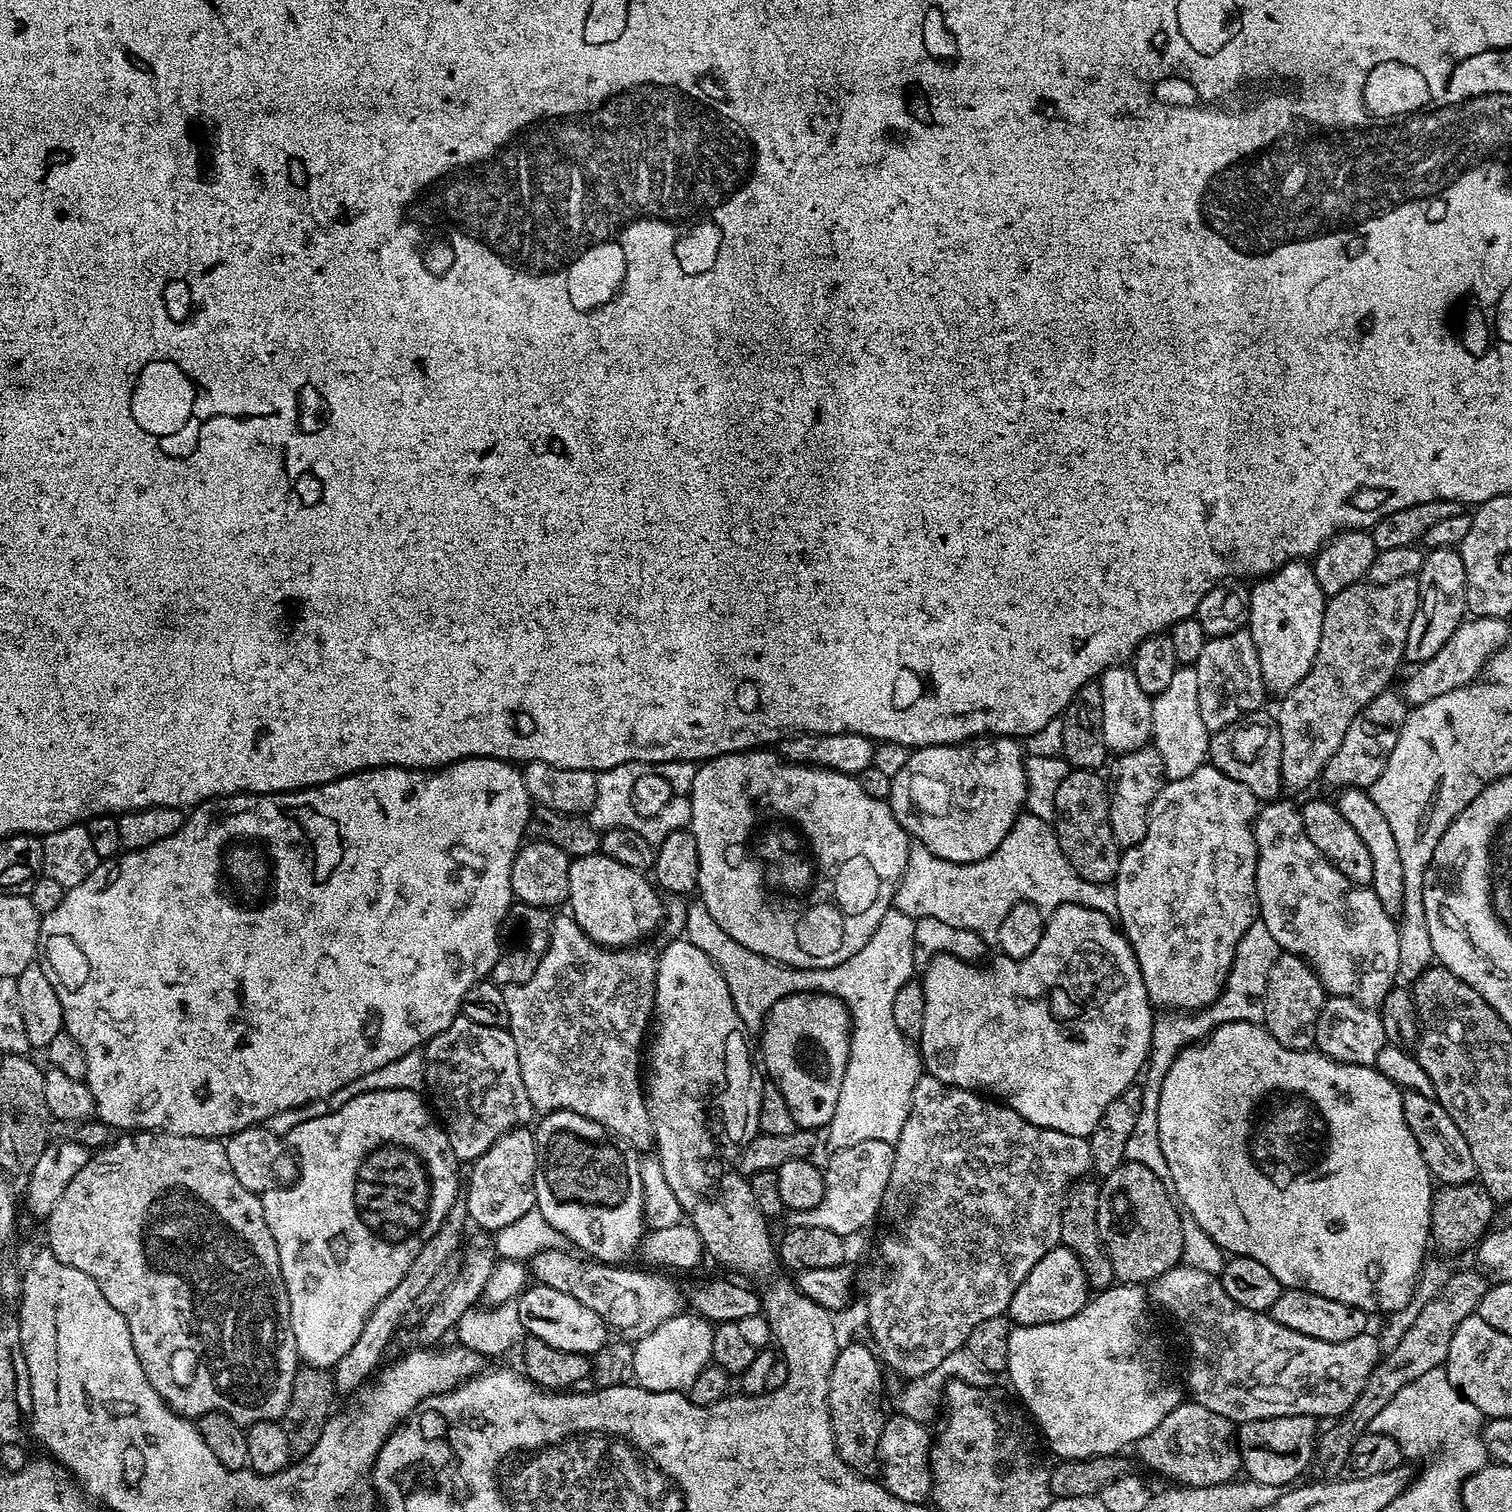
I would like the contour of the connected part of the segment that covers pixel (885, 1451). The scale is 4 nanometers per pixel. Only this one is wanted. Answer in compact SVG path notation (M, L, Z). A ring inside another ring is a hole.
M901 1414L889 1415L884 1422L880 1439L878 1472L885 1488L902 1502L925 1503L932 1494L932 1442L933 1433L923 1423Z

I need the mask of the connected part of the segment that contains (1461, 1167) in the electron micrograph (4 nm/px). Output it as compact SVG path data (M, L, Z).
M1405 1091L1402 1110L1406 1126L1410 1126L1414 1138L1420 1143L1422 1158L1428 1171L1441 1185L1471 1184L1477 1179L1474 1158L1470 1154L1470 1146L1466 1146L1466 1138L1462 1138L1462 1130L1458 1130L1454 1118L1446 1114L1446 1110L1437 1102L1435 1096Z

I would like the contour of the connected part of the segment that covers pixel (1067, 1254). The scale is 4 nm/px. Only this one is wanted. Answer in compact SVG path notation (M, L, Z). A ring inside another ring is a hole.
M1058 1246L1042 1258L1038 1258L1034 1270L1022 1278L1022 1286L1014 1290L1014 1298L1010 1298L1010 1306L1006 1313L1009 1321L1016 1326L1038 1326L1050 1322L1062 1322L1066 1318L1074 1318L1082 1306L1090 1298L1090 1289L1086 1282L1086 1270L1082 1270L1082 1262L1066 1247Z

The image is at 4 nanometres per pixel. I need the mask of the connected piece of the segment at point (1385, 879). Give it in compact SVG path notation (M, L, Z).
M1346 788L1335 797L1336 809L1350 822L1350 826L1362 838L1366 850L1370 854L1370 862L1374 866L1371 890L1378 894L1378 902L1382 902L1382 908L1392 917L1396 918L1404 911L1404 899L1406 898L1406 873L1402 871L1402 857L1398 854L1398 842L1390 831L1390 822L1382 815L1382 810L1374 803L1371 791L1362 788Z

